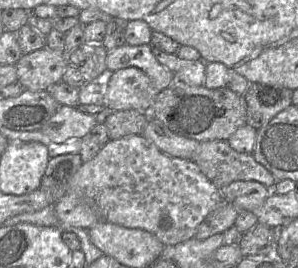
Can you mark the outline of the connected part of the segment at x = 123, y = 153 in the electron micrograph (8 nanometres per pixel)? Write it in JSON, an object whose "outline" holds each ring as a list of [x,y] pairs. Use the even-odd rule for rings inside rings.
{"outline":[[[129,135],[117,140],[110,140],[103,145],[98,154],[91,160],[84,162],[79,170],[69,181],[69,192],[84,195],[93,201],[93,209],[97,213],[101,222],[113,223],[126,228],[143,229],[156,236],[164,246],[177,245],[194,238],[198,226],[204,219],[212,213],[220,204],[225,202],[220,189],[218,189],[200,170],[193,160],[172,157],[162,152],[154,143],[146,139],[143,135]]]}

